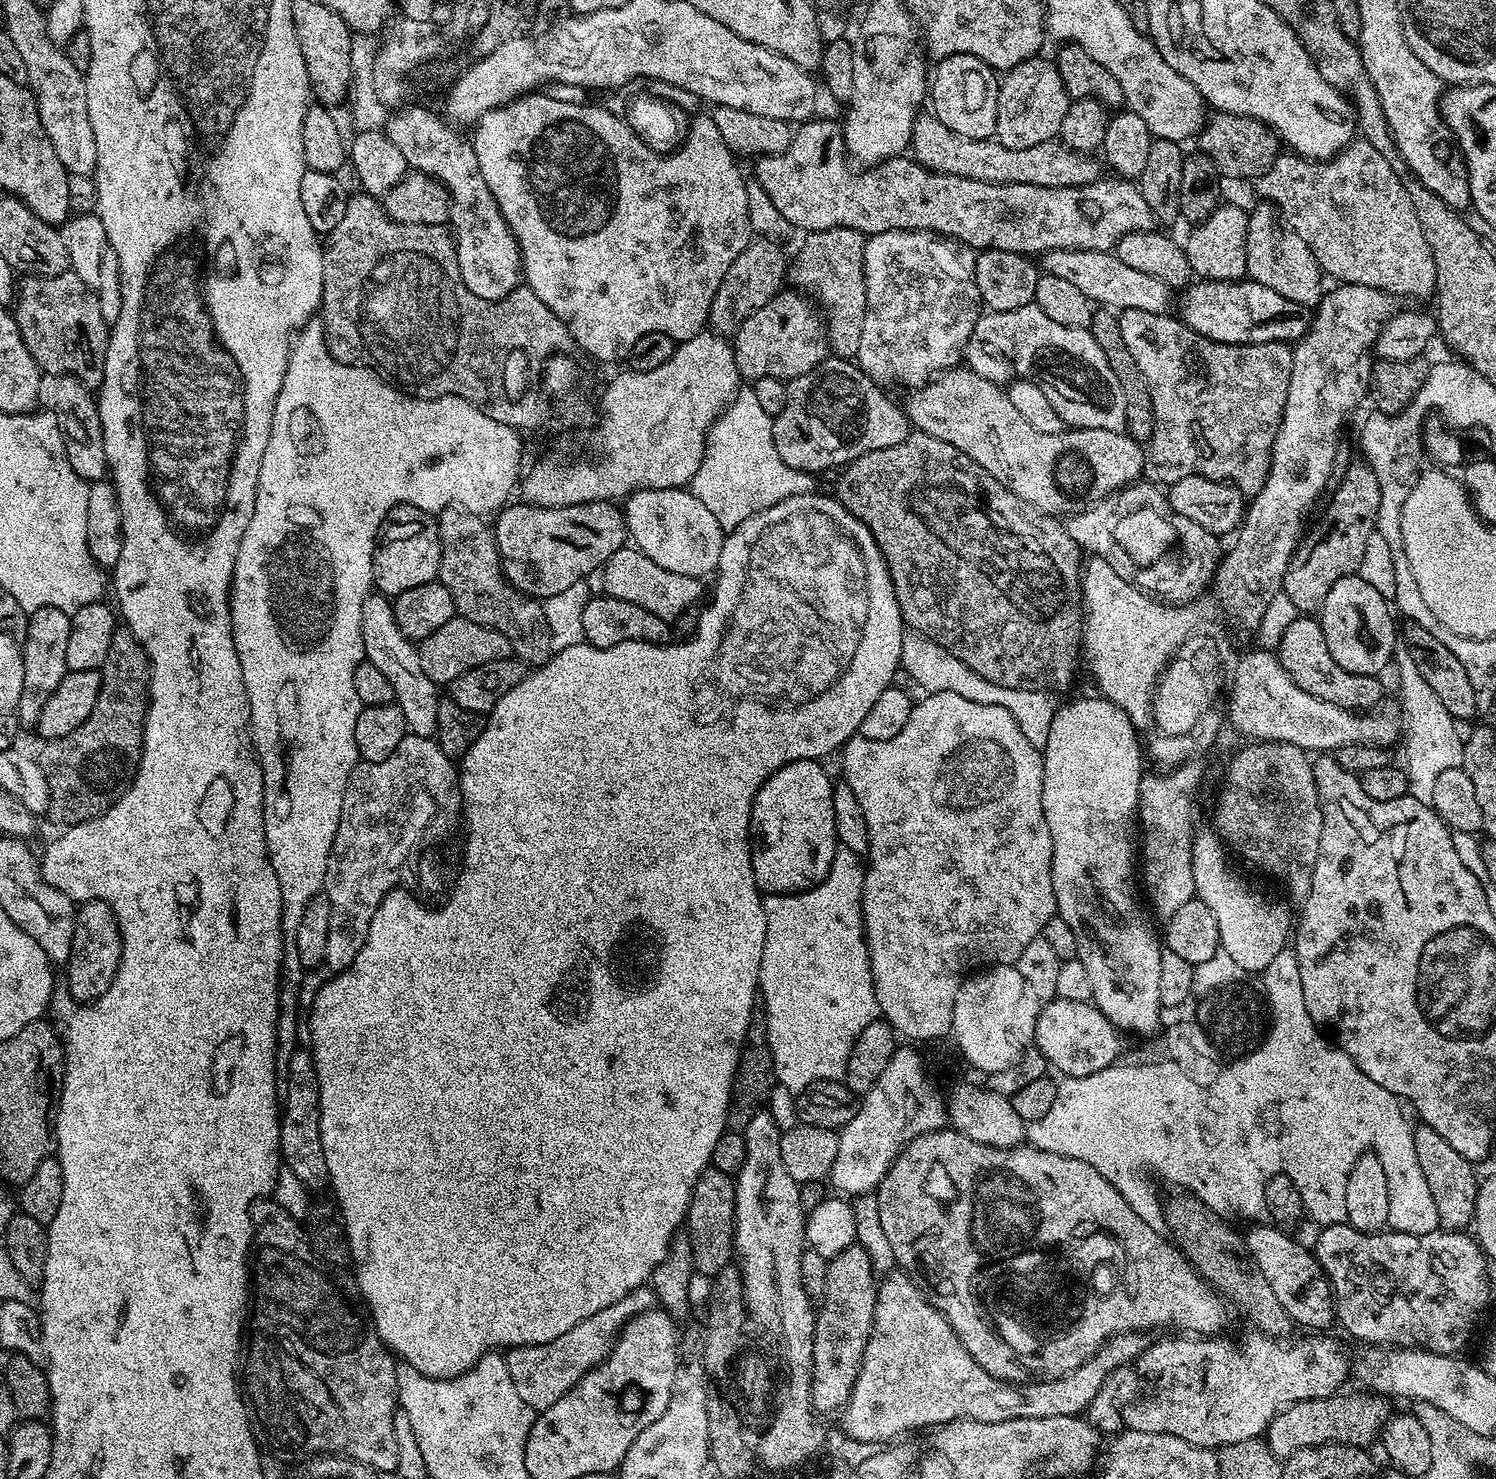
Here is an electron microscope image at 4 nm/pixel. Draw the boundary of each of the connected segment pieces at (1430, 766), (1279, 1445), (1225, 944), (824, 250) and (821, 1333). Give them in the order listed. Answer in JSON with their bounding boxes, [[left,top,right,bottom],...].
[[1394,649,1464,804],[1266,1394,1390,1458],[1192,831,1290,974],[787,228,866,360],[812,1244,878,1413]]

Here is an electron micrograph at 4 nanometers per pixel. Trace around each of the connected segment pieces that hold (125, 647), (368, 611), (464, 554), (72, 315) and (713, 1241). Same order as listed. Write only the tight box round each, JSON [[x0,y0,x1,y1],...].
[[38,627,150,826],[361,594,442,736],[436,506,552,666],[14,270,109,389],[686,1166,735,1278]]

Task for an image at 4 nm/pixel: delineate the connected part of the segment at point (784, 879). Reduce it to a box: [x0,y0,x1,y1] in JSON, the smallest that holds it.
[752,760,838,896]

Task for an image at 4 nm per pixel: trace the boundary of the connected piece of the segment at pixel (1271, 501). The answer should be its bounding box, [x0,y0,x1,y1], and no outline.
[1214,284,1398,629]

